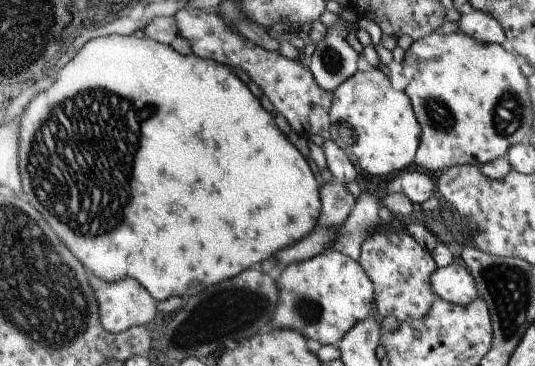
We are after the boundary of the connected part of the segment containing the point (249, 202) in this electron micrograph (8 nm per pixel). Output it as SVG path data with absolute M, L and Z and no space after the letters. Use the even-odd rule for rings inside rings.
M107 30L103 36L89 40L59 70L53 86L39 92L25 110L25 116L21 116L21 178L25 178L29 204L45 214L45 218L49 218L49 226L61 234L61 240L69 246L69 250L73 250L73 254L77 254L77 258L81 258L95 276L107 282L131 276L158 301L173 294L199 294L207 286L233 278L245 268L271 258L281 248L299 242L317 228L322 200L319 200L319 186L307 158L289 144L287 135L277 128L271 113L259 104L253 92L231 72L229 66L213 59L204 59L195 53L181 55L171 45L158 40Z

